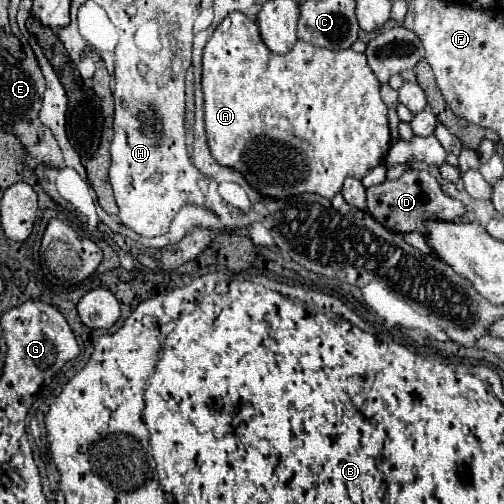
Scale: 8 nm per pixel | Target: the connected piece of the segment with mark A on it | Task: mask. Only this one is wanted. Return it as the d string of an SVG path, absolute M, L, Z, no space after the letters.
M231 12L217 26L211 40L205 44L201 86L203 86L203 94L205 94L207 142L209 142L213 158L221 166L231 166L231 168L239 170L247 178L247 182L265 196L287 198L287 196L297 196L297 194L303 194L303 192L315 192L315 194L321 194L325 198L333 198L337 192L341 192L343 180L347 176L353 176L353 178L361 180L371 168L385 162L385 156L387 156L387 150L389 150L389 140L391 140L389 126L387 126L387 106L383 104L383 100L379 96L379 80L375 78L373 70L369 68L369 64L365 60L365 54L357 54L351 48L349 50L329 50L329 48L317 48L317 46L311 46L303 40L297 40L297 44L291 48L291 52L279 56L279 54L273 54L263 44L261 36L259 36L259 28L257 28L253 18L247 18L241 12Z

